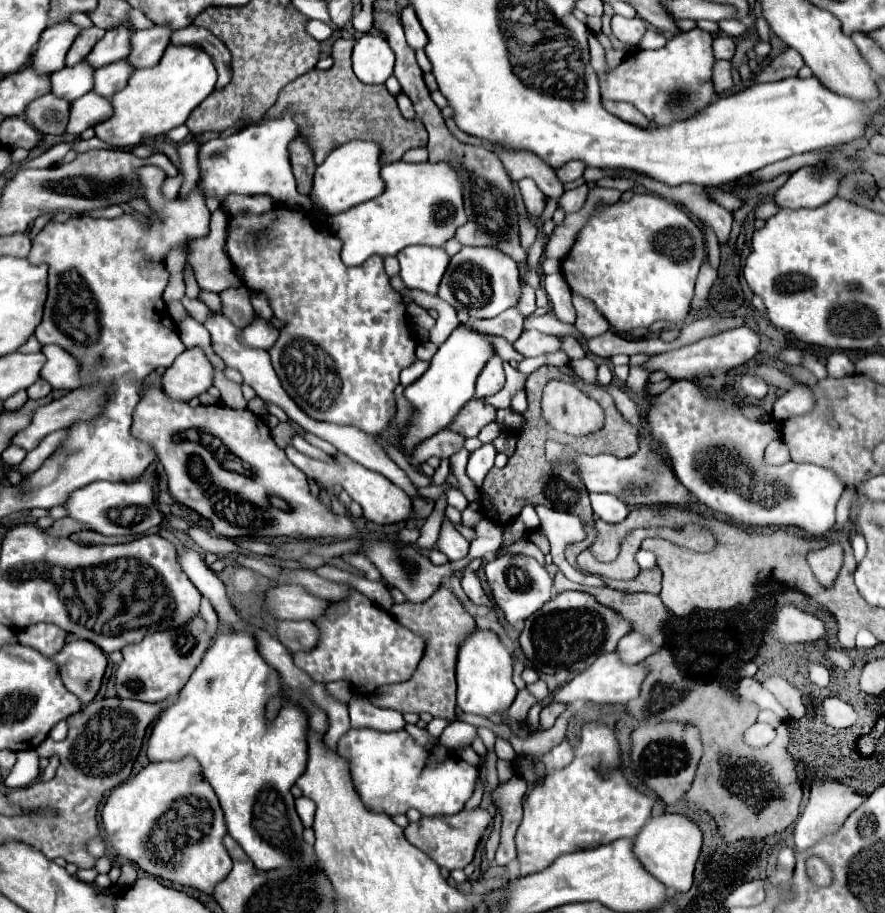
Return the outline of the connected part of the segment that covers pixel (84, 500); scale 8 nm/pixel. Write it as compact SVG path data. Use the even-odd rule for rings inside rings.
M142 478L140 480L134 480L134 482L92 482L84 488L78 488L74 492L70 492L68 500L62 504L68 512L68 518L80 522L82 526L86 526L88 530L92 532L98 532L98 534L106 534L106 536L112 536L112 534L136 534L136 532L148 532L152 528L156 528L160 522L162 522L162 514L158 512L156 508L156 502L154 502L154 490L148 482L144 482ZM124 508L136 508L136 518L132 520L130 526L120 526L118 522L112 522L108 518L108 512L110 510L124 510Z

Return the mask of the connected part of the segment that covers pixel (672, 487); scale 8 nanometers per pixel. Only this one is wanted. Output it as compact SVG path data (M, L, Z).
M640 440L636 454L628 458L616 458L616 456L584 456L584 454L574 454L568 446L562 446L558 442L546 442L546 456L550 462L560 462L560 460L574 460L578 474L586 486L588 492L604 492L604 494L614 494L618 496L628 508L636 506L682 506L690 508L694 504L694 498L690 496L688 488L674 476L674 470L670 468L668 460L664 458L662 452L654 450L650 440Z

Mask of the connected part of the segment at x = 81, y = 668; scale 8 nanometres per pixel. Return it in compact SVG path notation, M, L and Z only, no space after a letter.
M68 640L56 660L66 690L76 694L82 704L94 700L100 690L102 676L108 664L106 654L88 640Z

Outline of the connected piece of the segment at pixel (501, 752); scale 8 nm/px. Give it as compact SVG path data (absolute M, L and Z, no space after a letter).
M496 738L496 754L500 760L508 760L508 762L512 762L516 758L516 752L512 750L510 742L504 738Z

